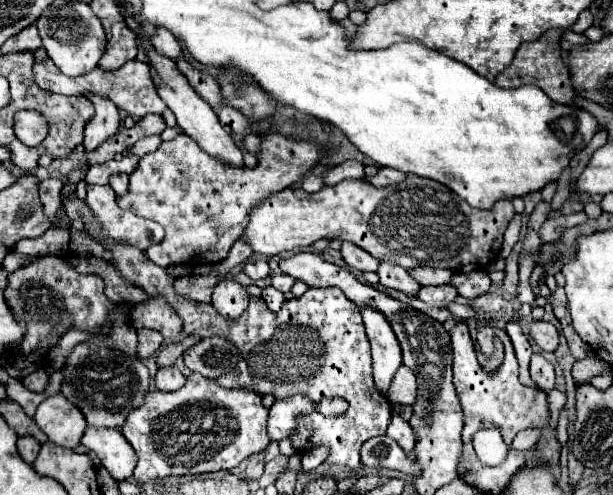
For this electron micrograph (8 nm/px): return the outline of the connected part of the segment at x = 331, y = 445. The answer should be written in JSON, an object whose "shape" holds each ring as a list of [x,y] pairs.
{"shape":[[[114,241],[106,251],[112,253],[112,265],[120,277],[150,297],[164,297],[170,307],[182,319],[184,335],[194,337],[224,337],[230,339],[240,351],[240,363],[228,375],[216,379],[228,389],[248,389],[258,395],[274,395],[274,399],[286,399],[292,395],[304,395],[312,403],[320,403],[324,397],[344,397],[350,407],[346,415],[328,419],[316,409],[304,413],[298,419],[294,433],[288,437],[298,453],[312,451],[326,445],[326,465],[336,465],[342,471],[360,469],[360,445],[374,437],[384,435],[392,419],[392,405],[386,395],[376,391],[372,377],[372,353],[368,337],[356,303],[352,303],[338,287],[308,289],[302,297],[294,297],[282,303],[280,313],[272,313],[264,299],[250,297],[248,309],[234,321],[228,321],[216,313],[210,303],[196,303],[180,297],[174,291],[174,277],[162,267],[148,263],[146,255],[132,247],[132,243]]]}

